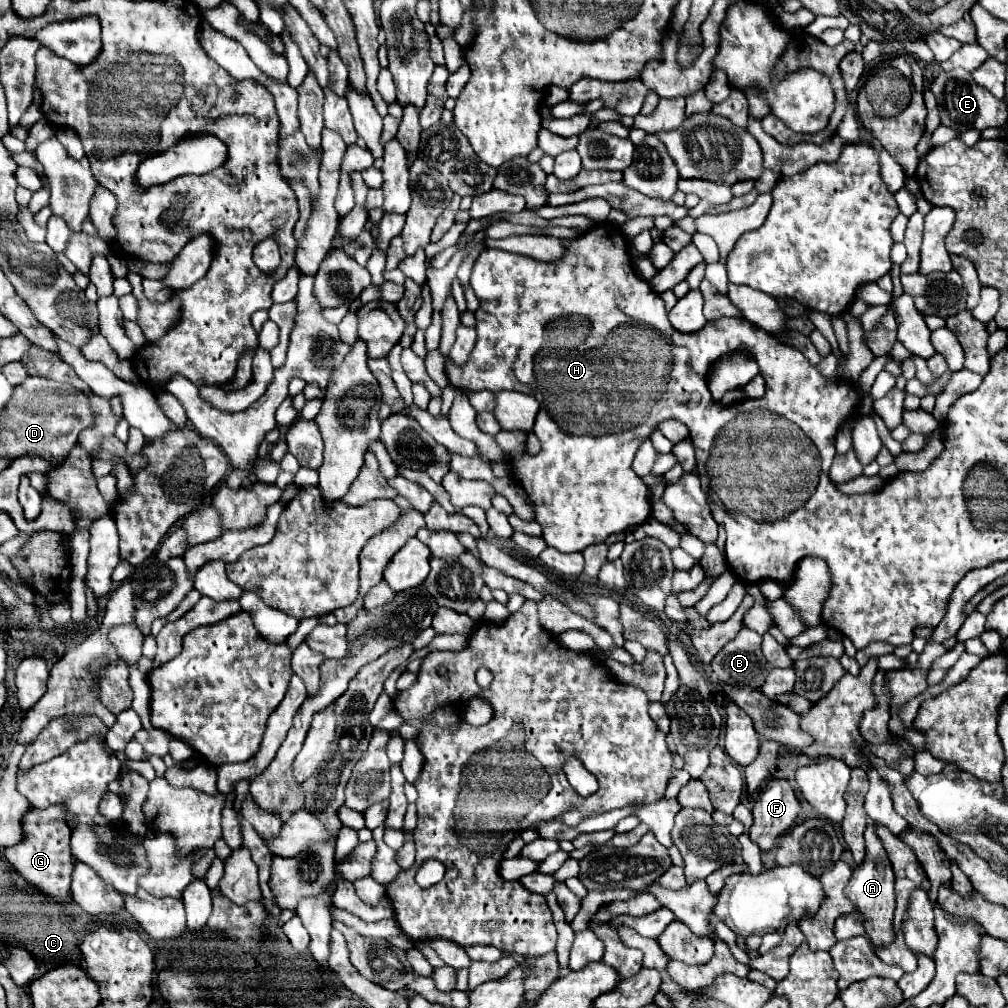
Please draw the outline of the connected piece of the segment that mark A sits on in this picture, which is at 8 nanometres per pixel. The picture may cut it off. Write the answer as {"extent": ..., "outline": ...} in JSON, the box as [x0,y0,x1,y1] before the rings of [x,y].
{"extent":[845,826,895,946],"outline":[[[867,826],[865,830],[865,844],[867,844],[867,854],[863,864],[859,864],[853,870],[853,876],[845,888],[847,898],[855,904],[857,912],[863,916],[863,928],[871,940],[871,946],[889,946],[895,940],[893,932],[893,912],[895,912],[895,890],[893,890],[893,870],[891,862],[885,854],[885,848],[881,840],[875,834],[873,826]]]}

